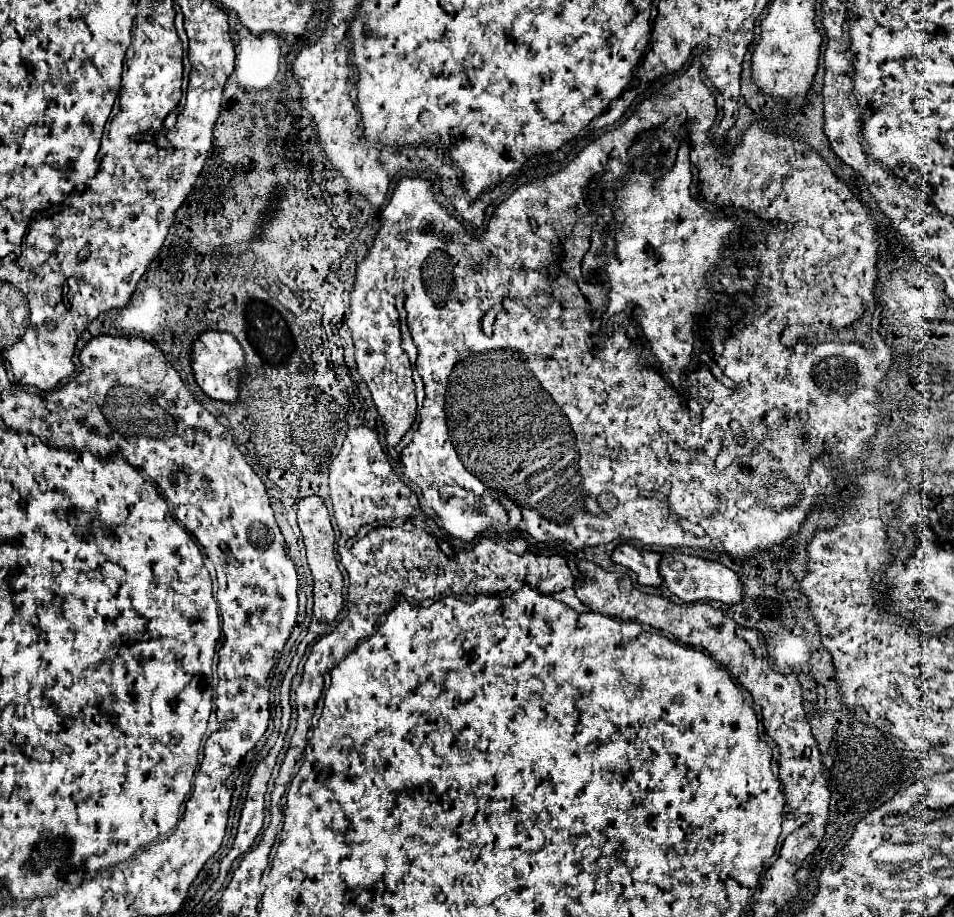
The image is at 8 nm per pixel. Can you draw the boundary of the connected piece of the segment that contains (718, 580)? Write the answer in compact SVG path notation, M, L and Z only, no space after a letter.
M665 553L659 565L659 571L667 589L685 603L721 601L725 605L737 605L739 601L743 601L743 583L731 569L727 569L721 563L707 561L701 557L681 555L681 553Z

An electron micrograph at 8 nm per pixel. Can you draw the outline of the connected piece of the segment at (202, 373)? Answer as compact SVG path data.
M207 331L203 333L195 345L193 345L193 355L191 355L191 365L195 373L197 385L217 401L225 403L235 403L239 397L239 379L241 371L245 367L245 351L241 349L239 341L231 333L219 333L219 331Z

